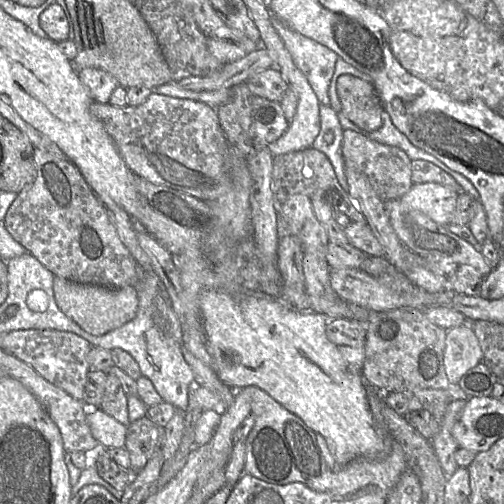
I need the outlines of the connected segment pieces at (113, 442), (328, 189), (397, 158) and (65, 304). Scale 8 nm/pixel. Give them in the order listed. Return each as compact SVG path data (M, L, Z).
M100 408L87 410L86 421L92 436L103 447L121 448L125 446L127 427Z
M313 147L274 156L271 189L278 204L294 194L304 194L321 200L333 210L339 210L351 221L366 221L348 192L339 184L327 156Z
M343 130L341 152L345 164L365 175L383 201L400 199L412 187L411 160L396 146L382 144L352 130Z
M54 276L53 290L59 309L82 329L93 335L103 335L121 327L135 317L138 309L138 293L134 286L109 289Z

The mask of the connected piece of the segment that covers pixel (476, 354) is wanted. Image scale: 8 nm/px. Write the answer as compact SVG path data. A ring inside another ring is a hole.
M464 323L447 330L443 363L450 384L459 383L462 376L482 362L482 359L483 352L471 323Z

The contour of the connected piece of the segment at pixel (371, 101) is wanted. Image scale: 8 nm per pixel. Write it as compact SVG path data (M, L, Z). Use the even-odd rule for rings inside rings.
M340 75L336 82L341 111L356 126L374 131L382 125L383 107L369 80Z

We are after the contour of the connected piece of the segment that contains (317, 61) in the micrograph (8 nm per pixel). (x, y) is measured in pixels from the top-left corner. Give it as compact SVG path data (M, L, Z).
M271 13L271 23L295 65L307 78L322 105L330 105L328 88L335 70L338 55L319 42L287 27Z

